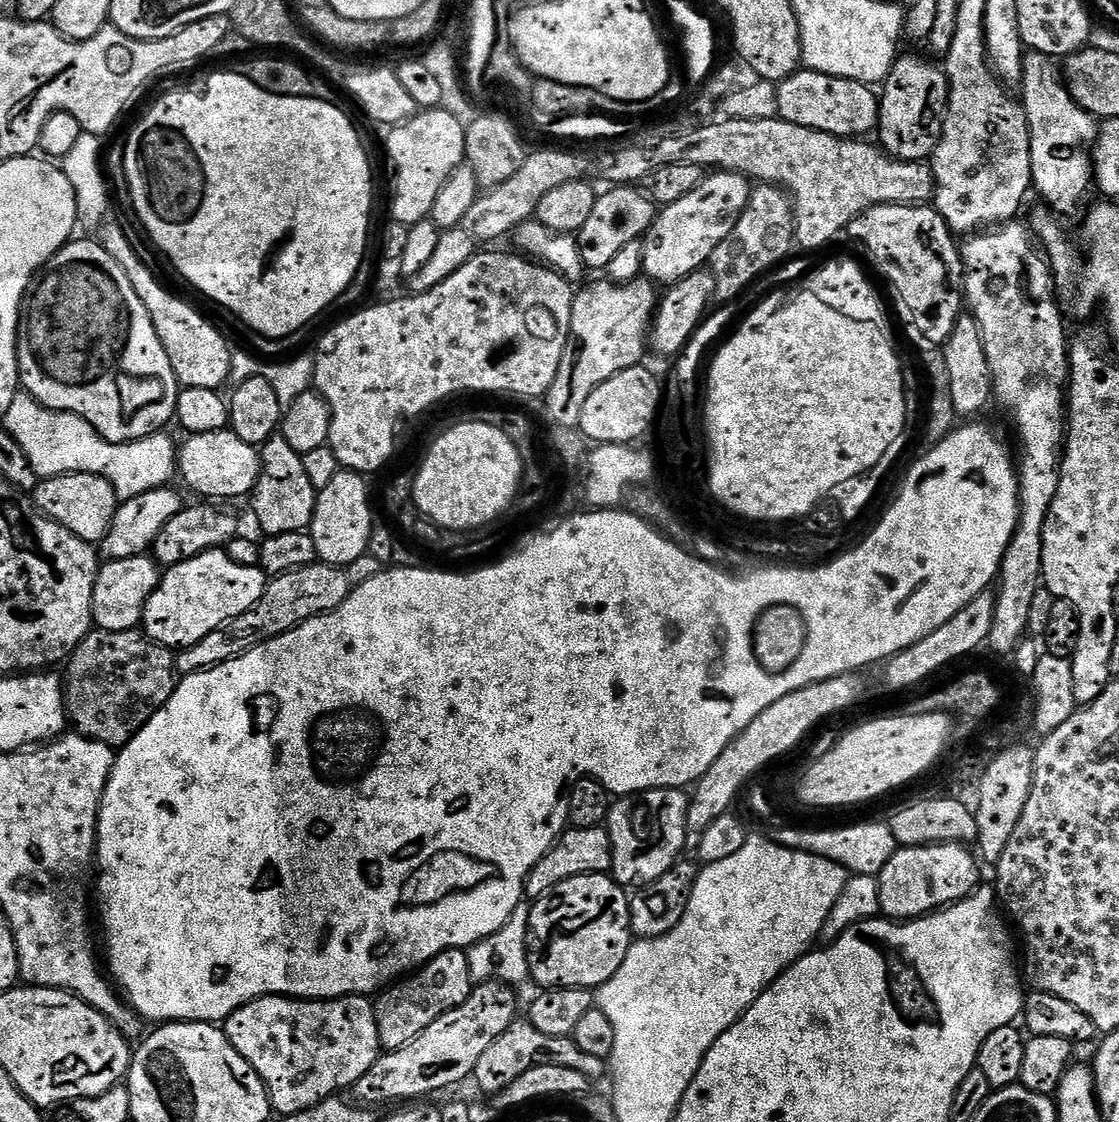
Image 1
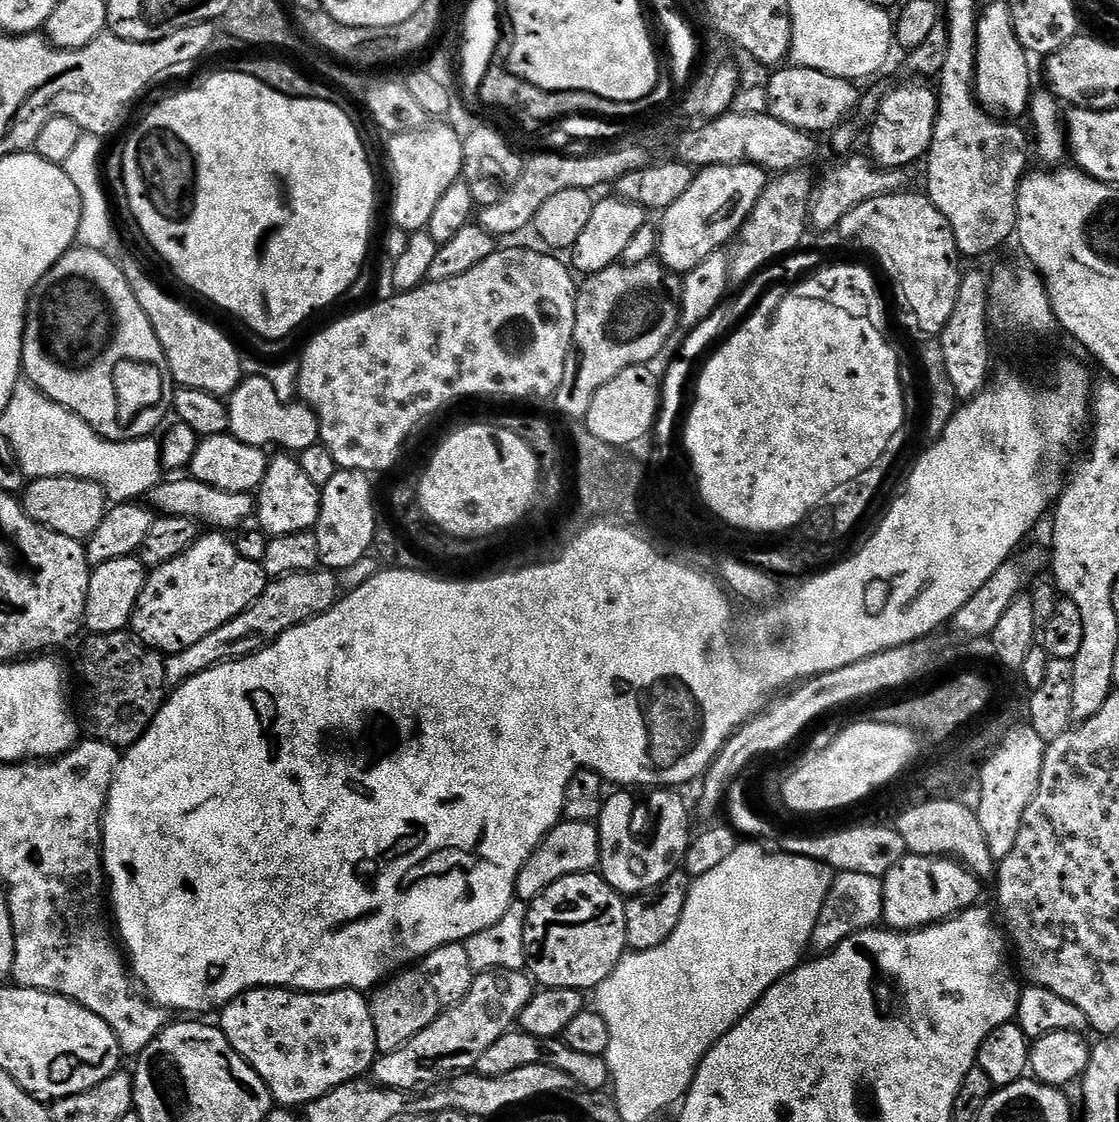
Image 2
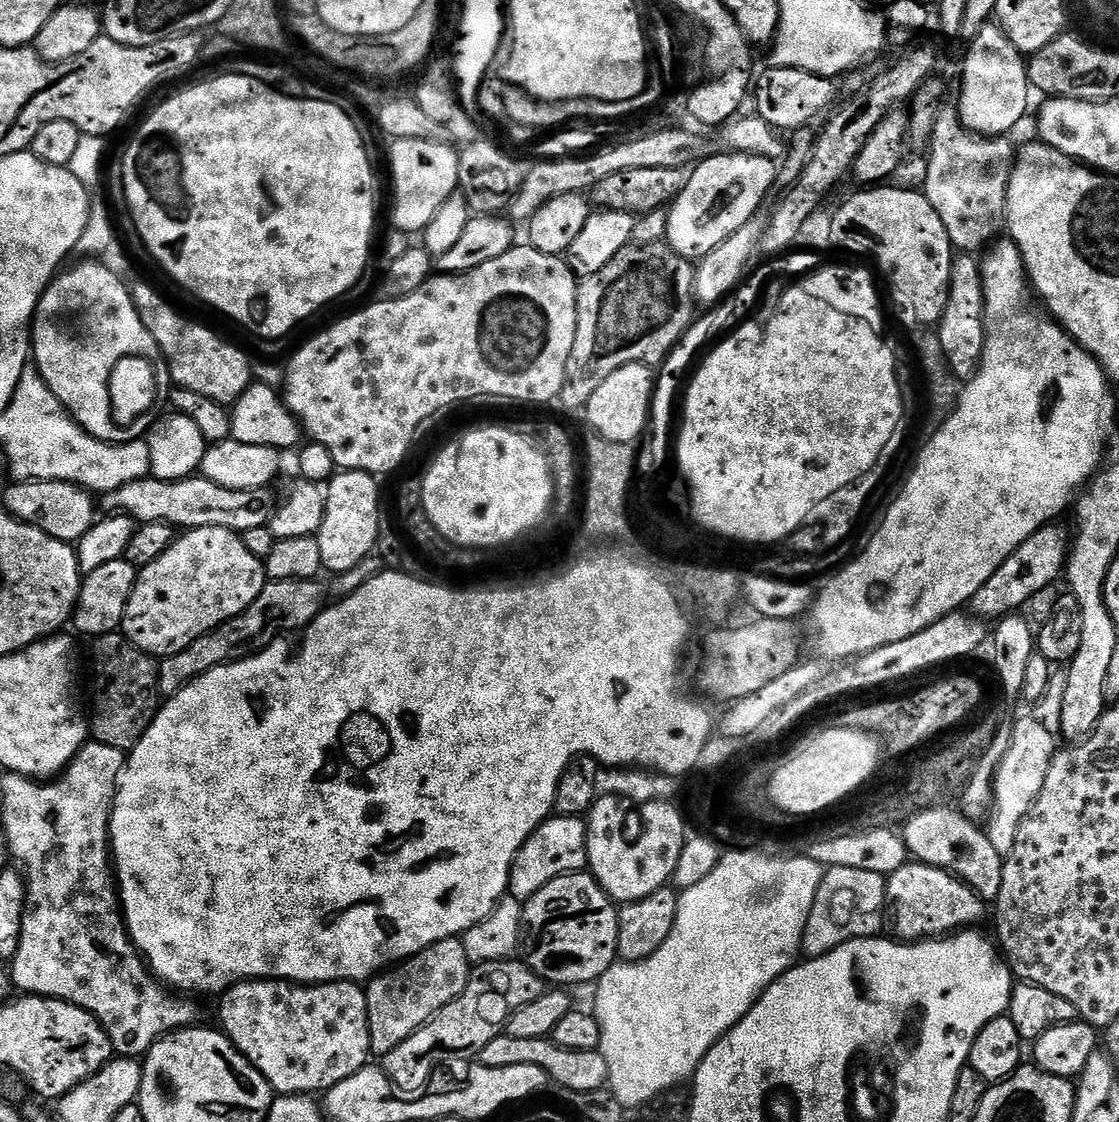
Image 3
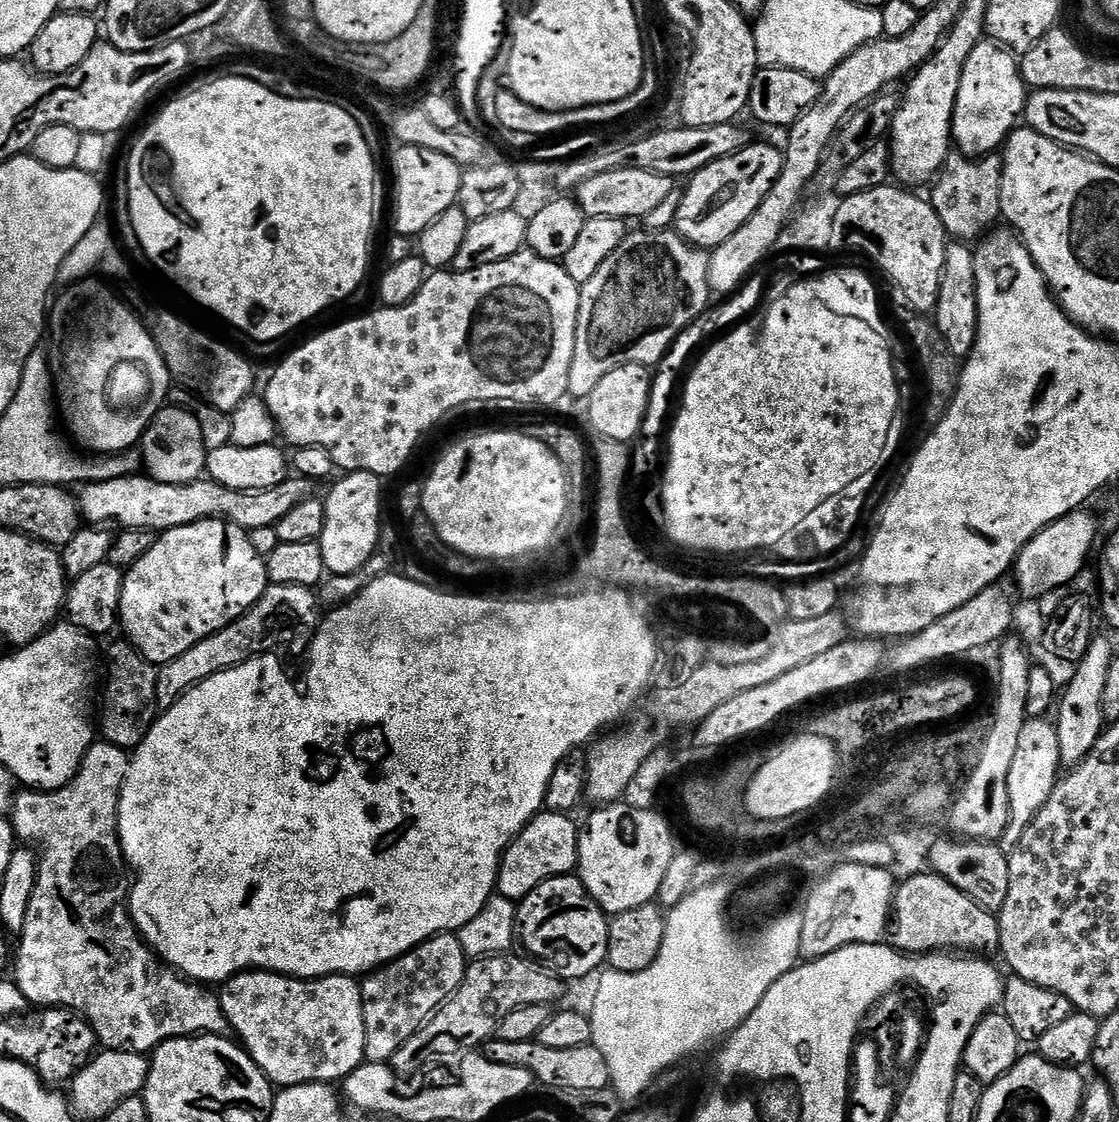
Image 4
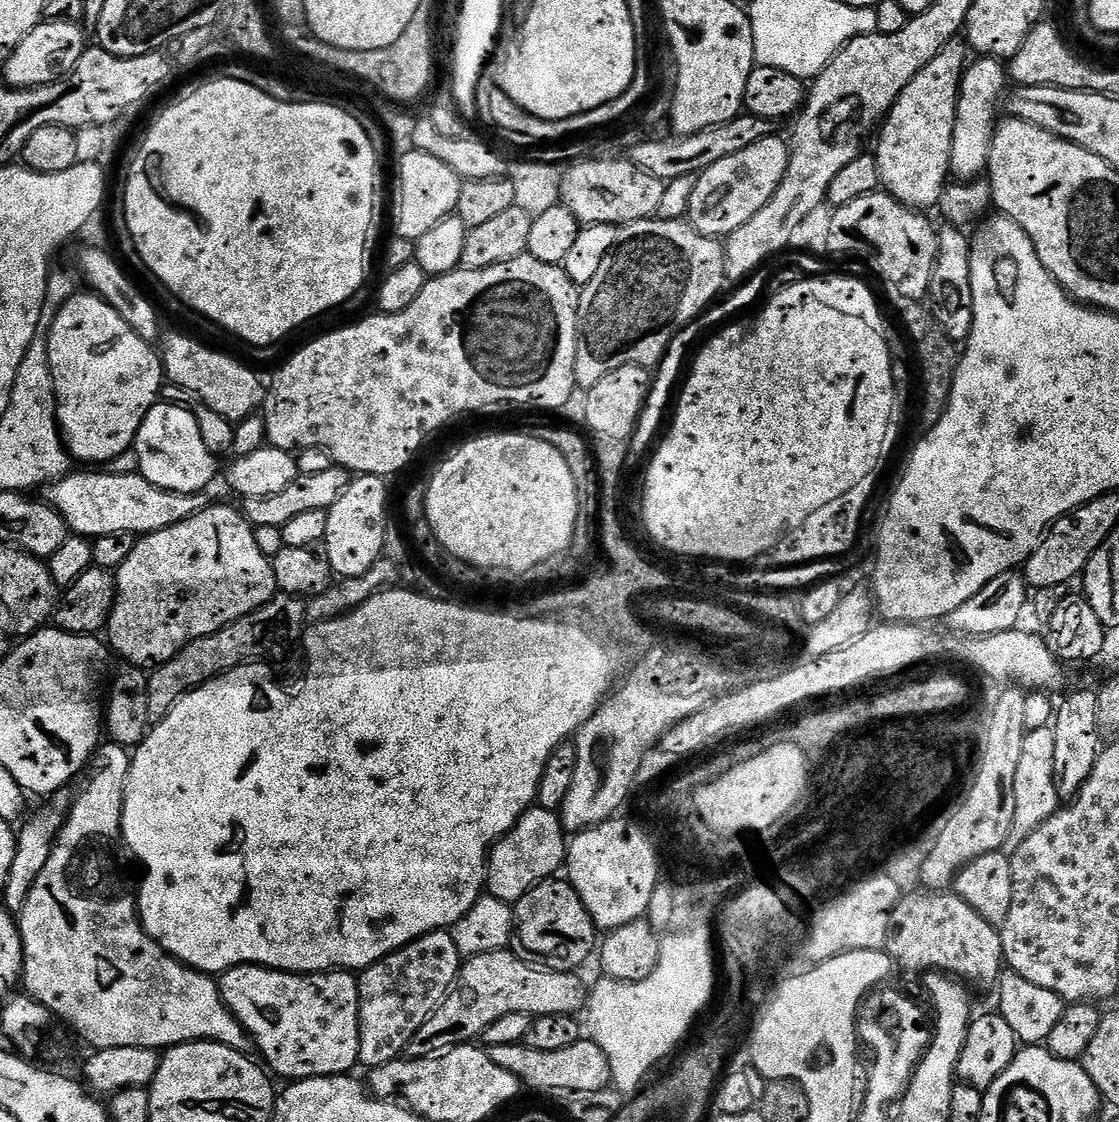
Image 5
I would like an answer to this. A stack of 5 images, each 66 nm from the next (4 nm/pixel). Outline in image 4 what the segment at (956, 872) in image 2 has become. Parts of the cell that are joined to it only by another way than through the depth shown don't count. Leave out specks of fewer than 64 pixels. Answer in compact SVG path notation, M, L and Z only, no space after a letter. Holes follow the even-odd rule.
M923 870L895 885L887 924L887 939L905 954L927 954L955 950L960 954L995 953L1000 947L1000 921L997 913L987 912L945 876Z

